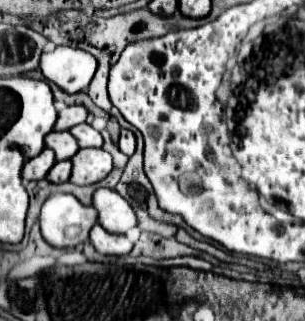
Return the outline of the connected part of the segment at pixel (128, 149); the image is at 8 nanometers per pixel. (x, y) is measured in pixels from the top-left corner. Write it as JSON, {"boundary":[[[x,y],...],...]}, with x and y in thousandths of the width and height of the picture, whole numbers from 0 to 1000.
{"boundary":[[[397,402],[397,427],[390,427],[390,464],[410,483],[430,483],[443,470],[443,421],[423,402]]]}

